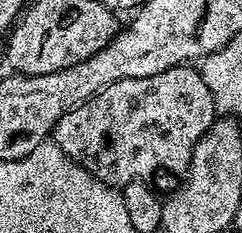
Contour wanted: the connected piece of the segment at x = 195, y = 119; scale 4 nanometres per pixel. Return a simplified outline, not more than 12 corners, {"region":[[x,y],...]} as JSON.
{"region":[[195,66],[106,85],[51,138],[122,189],[187,175],[217,118]]}

